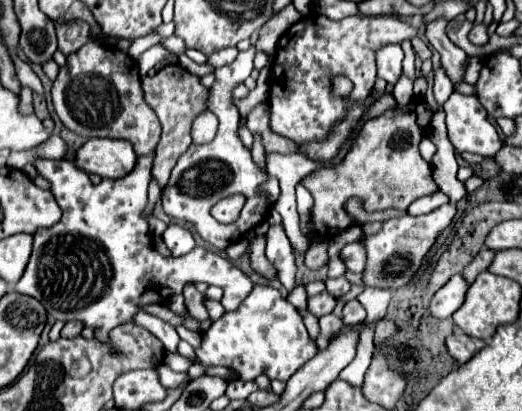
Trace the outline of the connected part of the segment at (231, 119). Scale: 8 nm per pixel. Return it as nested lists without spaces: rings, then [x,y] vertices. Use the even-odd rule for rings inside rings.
[[[251,46],[247,52],[239,52],[237,60],[231,66],[223,66],[215,70],[215,84],[211,88],[211,100],[209,100],[209,110],[219,118],[219,130],[217,136],[203,146],[191,144],[189,150],[181,156],[181,160],[175,164],[171,170],[171,178],[167,182],[167,188],[163,188],[163,210],[177,220],[191,222],[197,230],[197,234],[215,246],[217,250],[225,250],[229,244],[241,240],[249,228],[255,228],[257,224],[267,220],[267,214],[271,210],[271,204],[259,196],[259,184],[263,184],[269,176],[255,166],[251,160],[251,152],[241,144],[237,136],[237,126],[239,126],[239,110],[233,104],[233,90],[237,84],[241,84],[253,70],[253,56],[255,48]],[[231,194],[243,194],[247,196],[247,206],[243,206],[243,214],[233,222],[233,224],[219,224],[211,216],[211,208],[225,196]]]

